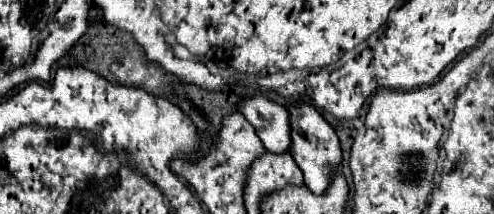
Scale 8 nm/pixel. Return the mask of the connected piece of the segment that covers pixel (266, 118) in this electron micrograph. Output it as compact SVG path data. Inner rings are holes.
M252 97L240 101L240 113L256 129L256 135L270 153L290 153L290 113L282 105L266 97Z

